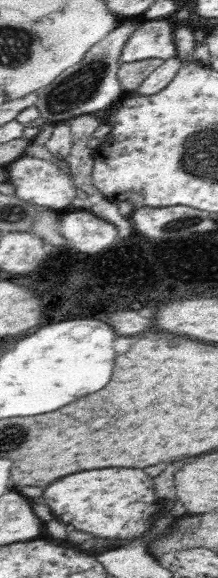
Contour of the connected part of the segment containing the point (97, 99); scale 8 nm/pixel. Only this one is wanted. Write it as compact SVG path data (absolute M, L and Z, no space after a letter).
M144 17L125 19L122 26L110 33L106 40L100 41L93 50L90 50L89 56L81 66L74 66L72 69L66 70L66 73L63 73L53 85L42 90L37 102L42 117L59 123L84 114L98 114L100 110L106 110L114 102L124 101L128 92L119 80L120 69L124 64L122 62L123 52L128 40L132 38L132 34L140 28L144 20Z

